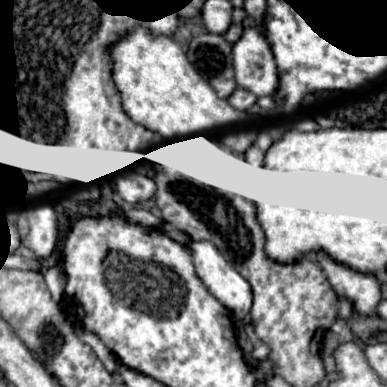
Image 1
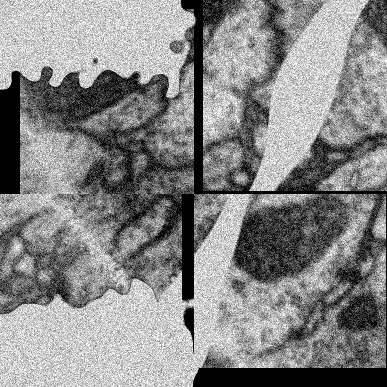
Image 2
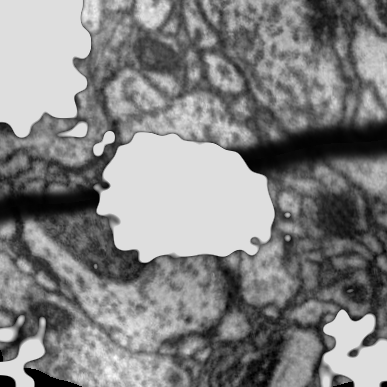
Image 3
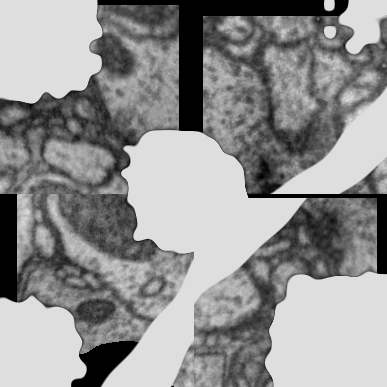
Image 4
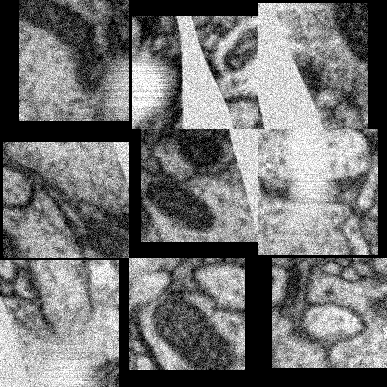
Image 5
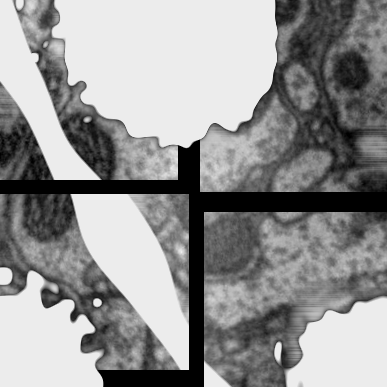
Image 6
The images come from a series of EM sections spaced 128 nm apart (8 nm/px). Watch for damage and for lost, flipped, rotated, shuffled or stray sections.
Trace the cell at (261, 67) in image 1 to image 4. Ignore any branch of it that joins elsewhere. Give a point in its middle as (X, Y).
(236, 27)

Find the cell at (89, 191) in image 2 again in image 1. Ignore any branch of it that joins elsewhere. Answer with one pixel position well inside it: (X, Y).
(363, 291)

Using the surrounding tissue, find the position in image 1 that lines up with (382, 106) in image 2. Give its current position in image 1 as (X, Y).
(95, 132)

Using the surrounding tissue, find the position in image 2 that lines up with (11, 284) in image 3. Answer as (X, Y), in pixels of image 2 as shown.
(380, 290)

